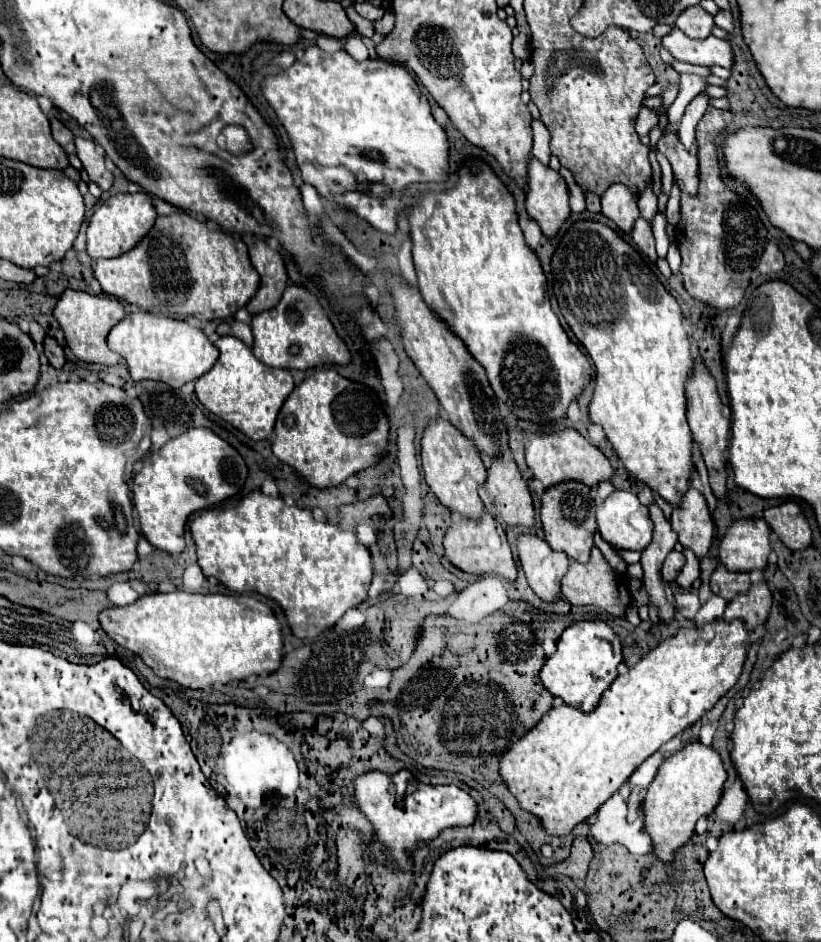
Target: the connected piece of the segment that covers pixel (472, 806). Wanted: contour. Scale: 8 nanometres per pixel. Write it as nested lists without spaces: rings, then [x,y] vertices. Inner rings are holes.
[[[370,769],[354,777],[354,805],[372,827],[370,841],[362,843],[362,853],[370,863],[384,865],[392,871],[410,871],[412,853],[432,843],[444,829],[472,825],[478,815],[478,803],[456,785],[426,785],[408,769],[384,773]]]

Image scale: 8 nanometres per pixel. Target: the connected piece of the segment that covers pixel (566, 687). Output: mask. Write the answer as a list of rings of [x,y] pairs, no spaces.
[[[600,619],[576,621],[558,639],[556,653],[546,659],[540,669],[540,679],[550,693],[562,697],[566,705],[590,711],[598,705],[600,695],[616,679],[618,665],[622,663],[622,643],[614,629]]]

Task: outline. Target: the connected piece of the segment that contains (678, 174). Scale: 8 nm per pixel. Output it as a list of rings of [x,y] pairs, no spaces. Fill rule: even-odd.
[[[666,133],[658,141],[658,151],[668,157],[674,169],[674,177],[682,191],[696,193],[698,189],[698,159],[680,143],[676,133]]]

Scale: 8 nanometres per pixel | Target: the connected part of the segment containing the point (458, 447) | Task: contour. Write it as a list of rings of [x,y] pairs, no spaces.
[[[436,417],[424,429],[422,469],[424,469],[424,479],[426,479],[428,487],[434,491],[434,495],[440,499],[442,505],[458,511],[460,515],[464,515],[468,519],[480,517],[484,505],[478,497],[478,487],[480,487],[480,483],[484,483],[484,477],[486,477],[486,467],[484,467],[482,455],[470,437],[460,433],[450,421],[446,421],[442,417]]]

